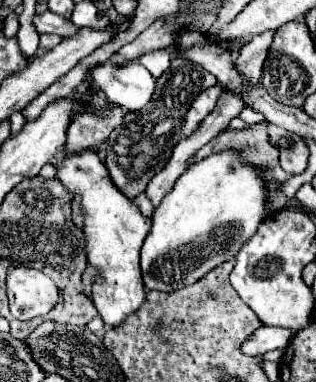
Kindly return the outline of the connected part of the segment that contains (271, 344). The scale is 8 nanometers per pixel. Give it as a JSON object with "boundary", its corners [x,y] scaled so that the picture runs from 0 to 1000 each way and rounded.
{"boundary":[[[826,853],[763,901],[763,921],[782,927],[782,932],[826,932],[826,927],[858,921],[870,911],[902,916],[921,880],[927,880],[927,869],[908,864],[908,859]]]}

